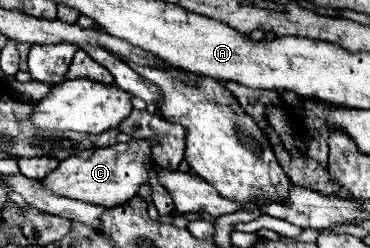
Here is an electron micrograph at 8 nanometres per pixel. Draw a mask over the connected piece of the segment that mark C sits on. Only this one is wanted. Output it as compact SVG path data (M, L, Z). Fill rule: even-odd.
M134 140L130 144L114 144L108 148L86 150L86 158L72 156L62 160L58 168L42 180L42 186L54 192L56 196L82 200L102 208L116 208L138 194L140 186L148 180L150 168L152 162L148 140Z

